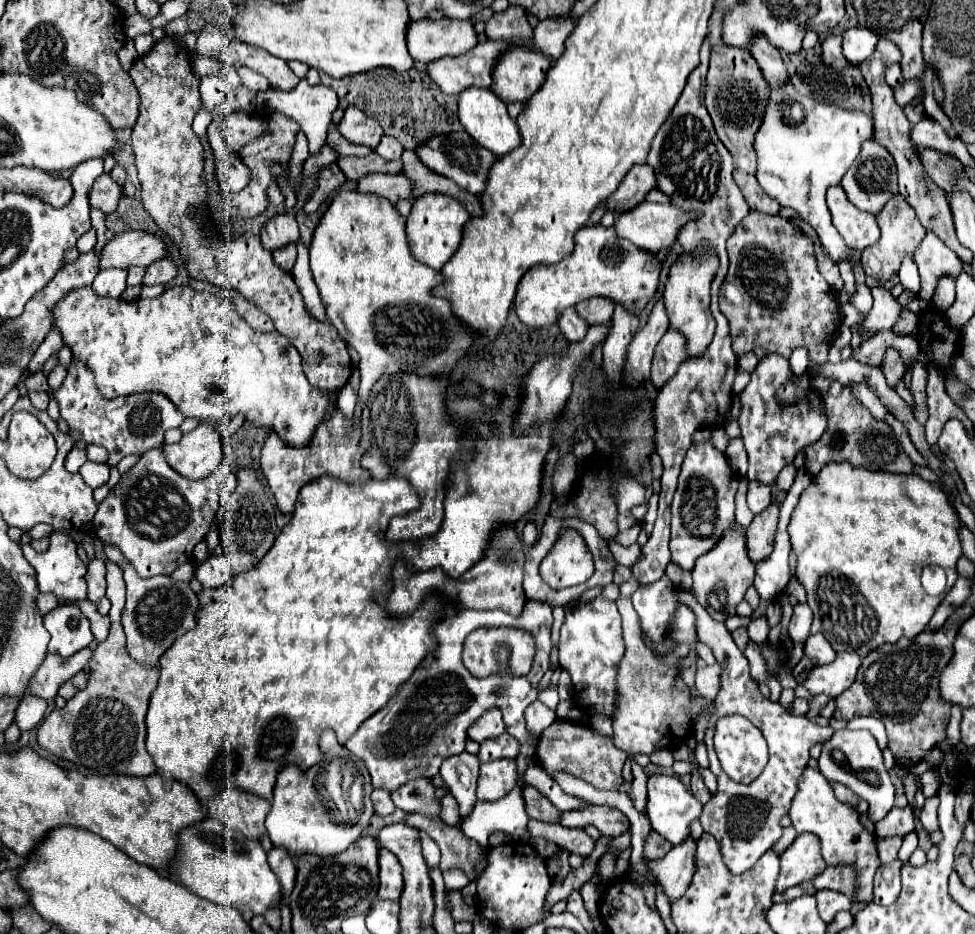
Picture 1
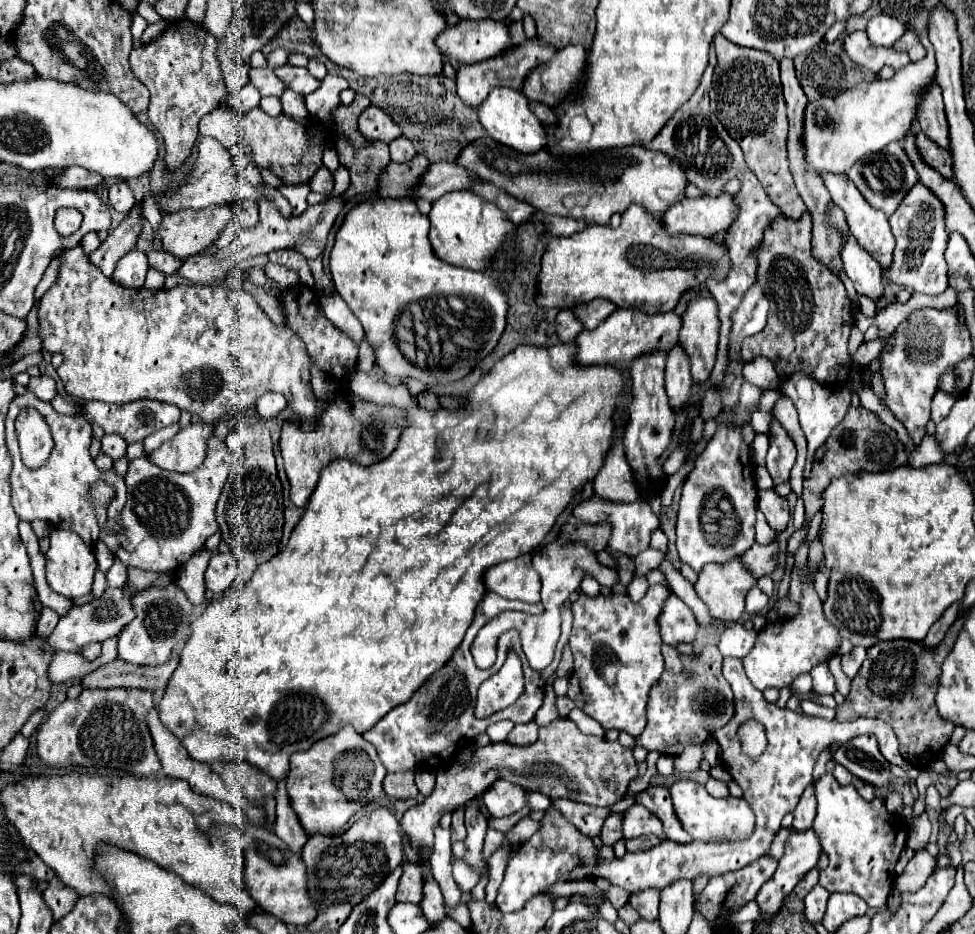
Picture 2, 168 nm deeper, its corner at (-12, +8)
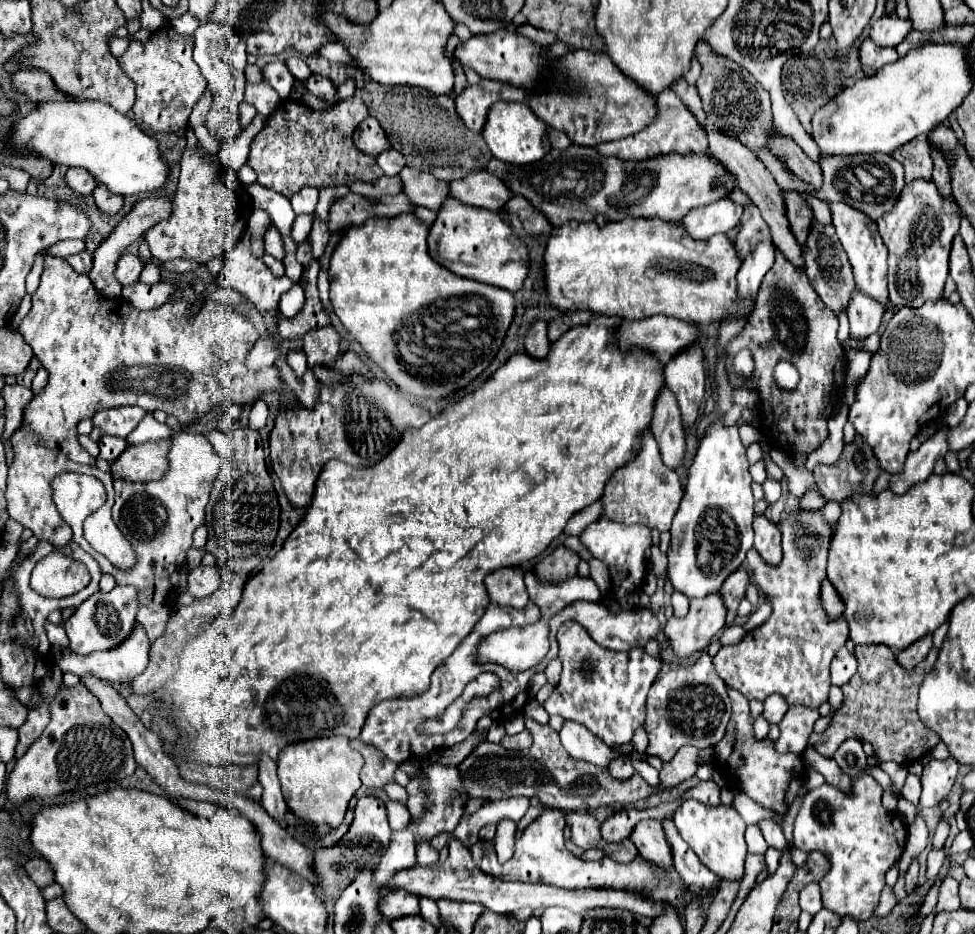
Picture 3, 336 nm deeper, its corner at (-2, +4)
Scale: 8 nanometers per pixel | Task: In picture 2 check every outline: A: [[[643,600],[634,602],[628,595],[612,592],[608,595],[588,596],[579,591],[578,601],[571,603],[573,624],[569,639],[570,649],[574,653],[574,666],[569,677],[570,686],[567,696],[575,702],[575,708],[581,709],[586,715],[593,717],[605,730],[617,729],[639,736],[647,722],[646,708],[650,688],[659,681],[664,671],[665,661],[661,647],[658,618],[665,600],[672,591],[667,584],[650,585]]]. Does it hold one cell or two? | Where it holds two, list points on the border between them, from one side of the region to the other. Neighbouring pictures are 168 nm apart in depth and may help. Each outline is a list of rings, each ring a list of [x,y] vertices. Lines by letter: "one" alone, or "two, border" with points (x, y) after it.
A: one

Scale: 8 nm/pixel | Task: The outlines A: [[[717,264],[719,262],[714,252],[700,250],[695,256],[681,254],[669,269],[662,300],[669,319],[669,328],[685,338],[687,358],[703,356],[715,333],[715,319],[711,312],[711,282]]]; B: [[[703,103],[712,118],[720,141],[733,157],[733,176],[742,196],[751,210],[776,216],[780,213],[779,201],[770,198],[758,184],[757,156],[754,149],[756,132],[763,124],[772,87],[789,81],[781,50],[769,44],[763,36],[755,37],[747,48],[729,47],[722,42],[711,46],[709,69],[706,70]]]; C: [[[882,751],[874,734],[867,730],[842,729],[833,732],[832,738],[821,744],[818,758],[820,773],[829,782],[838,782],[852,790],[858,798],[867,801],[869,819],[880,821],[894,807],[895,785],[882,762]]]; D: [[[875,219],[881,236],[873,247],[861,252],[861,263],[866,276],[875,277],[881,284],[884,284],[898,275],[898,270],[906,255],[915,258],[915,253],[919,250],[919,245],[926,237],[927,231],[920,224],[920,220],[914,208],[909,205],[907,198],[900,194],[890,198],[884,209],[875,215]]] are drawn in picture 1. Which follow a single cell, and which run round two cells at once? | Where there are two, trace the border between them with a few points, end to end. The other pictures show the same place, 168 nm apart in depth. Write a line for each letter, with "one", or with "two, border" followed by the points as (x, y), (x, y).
A: one
B: two, border (747, 47), (757, 62), (763, 78), (771, 87)
C: one
D: one

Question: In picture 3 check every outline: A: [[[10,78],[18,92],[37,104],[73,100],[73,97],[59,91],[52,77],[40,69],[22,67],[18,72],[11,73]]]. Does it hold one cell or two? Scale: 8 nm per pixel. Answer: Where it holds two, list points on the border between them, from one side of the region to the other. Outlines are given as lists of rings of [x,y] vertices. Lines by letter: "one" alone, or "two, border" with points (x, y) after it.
A: one

